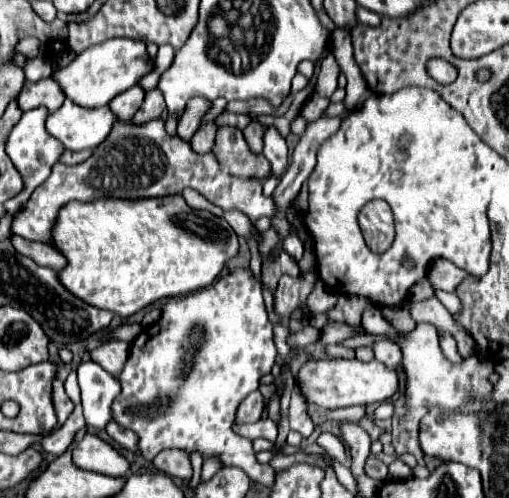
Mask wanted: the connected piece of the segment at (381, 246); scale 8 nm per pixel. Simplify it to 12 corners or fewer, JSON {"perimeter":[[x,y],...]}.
{"perimeter":[[369,201],[359,227],[373,253],[385,253],[395,239],[389,203]]}

